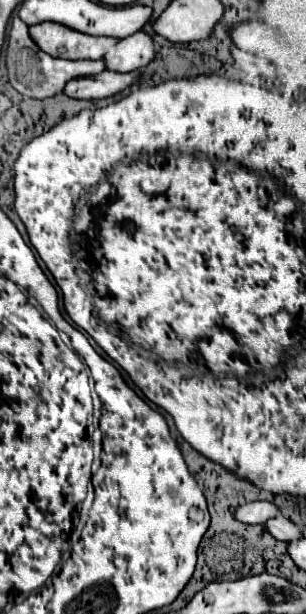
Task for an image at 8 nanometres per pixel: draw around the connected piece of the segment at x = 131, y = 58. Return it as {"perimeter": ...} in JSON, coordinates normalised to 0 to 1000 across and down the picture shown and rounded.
{"perimeter":[[[461,50],[395,64],[356,86],[343,86],[343,103],[363,116],[441,116],[507,99],[513,93],[513,70],[500,57]]]}

